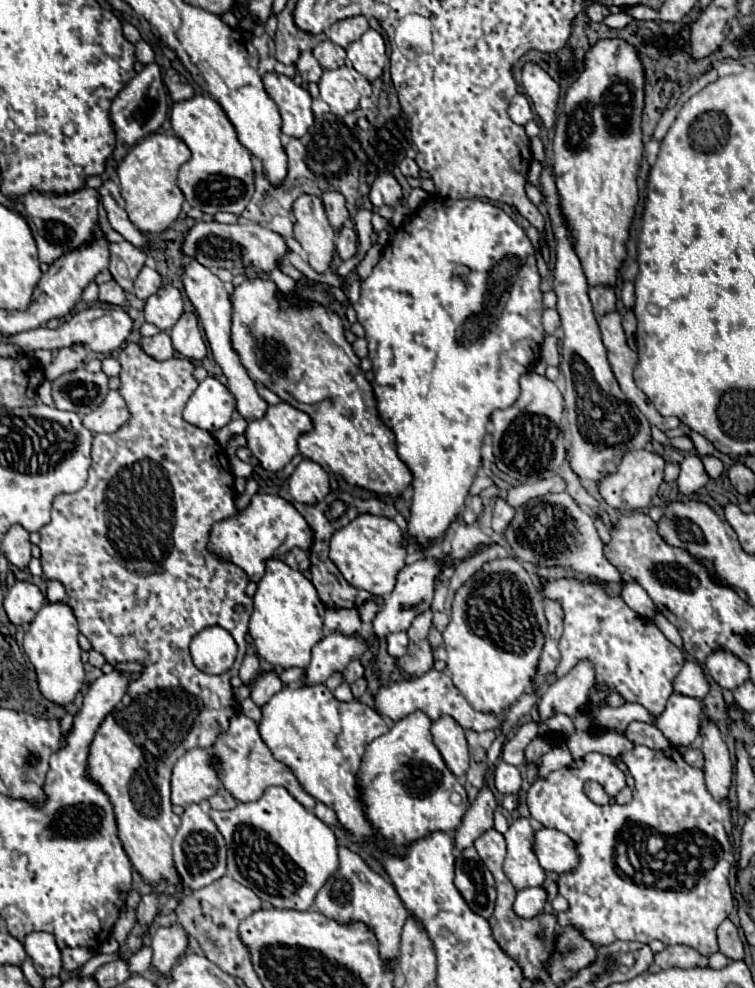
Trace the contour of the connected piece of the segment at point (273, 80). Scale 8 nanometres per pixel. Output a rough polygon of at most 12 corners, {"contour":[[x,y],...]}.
{"contour":[[284,74],[262,78],[268,96],[278,104],[282,132],[306,134],[314,116],[308,90]]}

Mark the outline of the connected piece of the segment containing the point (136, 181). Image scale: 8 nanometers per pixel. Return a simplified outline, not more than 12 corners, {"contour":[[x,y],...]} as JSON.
{"contour":[[152,134],[118,164],[128,218],[164,232],[184,194],[178,170],[192,152]]}

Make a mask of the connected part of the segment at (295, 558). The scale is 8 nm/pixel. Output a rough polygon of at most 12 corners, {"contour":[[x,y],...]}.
{"contour":[[292,548],[286,554],[286,564],[306,572],[310,568],[308,552]]}

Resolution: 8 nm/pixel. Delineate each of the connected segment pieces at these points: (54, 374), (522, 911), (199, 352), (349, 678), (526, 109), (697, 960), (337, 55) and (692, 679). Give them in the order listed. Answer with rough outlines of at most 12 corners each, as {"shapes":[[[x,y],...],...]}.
{"shapes":[[[84,346],[60,348],[46,378],[54,382],[62,374],[84,368]],[[542,886],[518,892],[514,912],[534,918],[544,910]],[[182,314],[168,332],[174,350],[202,360],[206,344],[196,314]],[[352,660],[344,670],[346,682],[356,682],[364,676],[360,660]],[[516,94],[508,110],[512,122],[526,124],[534,118],[532,104]],[[666,946],[654,954],[652,972],[704,968],[708,958],[690,946]],[[332,40],[314,48],[324,70],[344,66],[346,50]],[[692,660],[674,680],[684,696],[704,698],[710,684],[704,668]]]}

